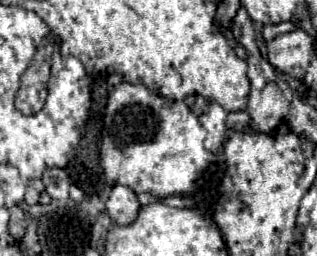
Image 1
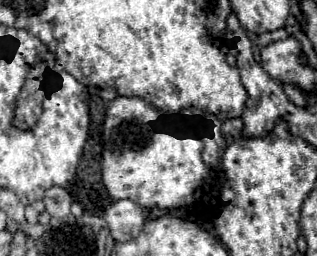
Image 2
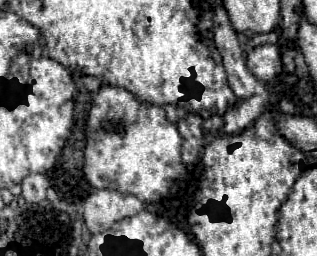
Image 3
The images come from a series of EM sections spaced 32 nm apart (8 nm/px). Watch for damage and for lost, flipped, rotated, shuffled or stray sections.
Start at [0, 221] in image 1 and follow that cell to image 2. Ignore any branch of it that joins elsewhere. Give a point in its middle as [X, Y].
[0, 246]

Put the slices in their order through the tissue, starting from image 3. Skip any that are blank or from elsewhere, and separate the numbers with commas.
3, 2, 1

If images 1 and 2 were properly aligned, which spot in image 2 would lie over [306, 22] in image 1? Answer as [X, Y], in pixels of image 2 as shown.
[297, 27]

